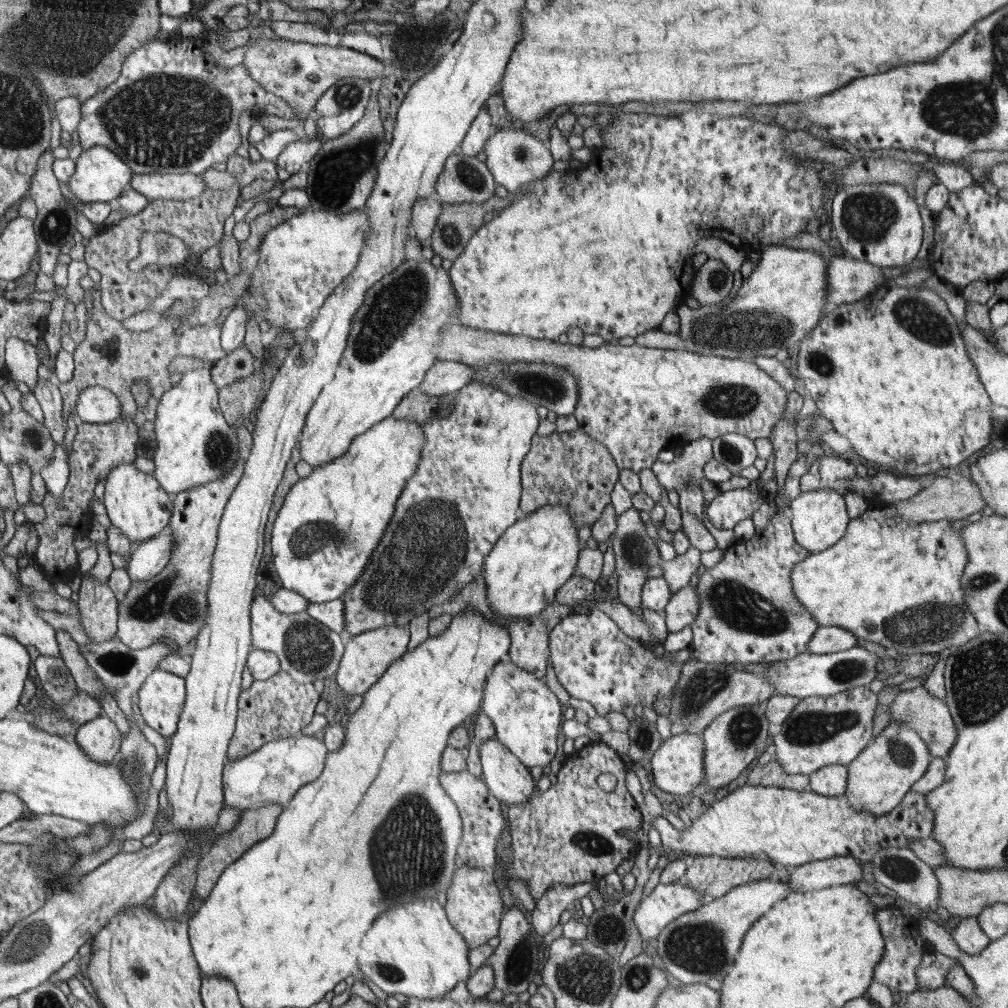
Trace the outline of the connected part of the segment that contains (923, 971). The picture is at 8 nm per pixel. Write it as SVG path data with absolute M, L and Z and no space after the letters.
M928 947L927 952L923 953L919 968L915 969L918 989L937 989L946 986L945 974L952 966L960 966L960 964Z

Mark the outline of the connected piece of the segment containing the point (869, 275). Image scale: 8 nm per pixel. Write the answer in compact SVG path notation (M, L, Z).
M849 256L834 257L828 261L826 267L826 300L830 307L837 307L841 304L853 303L862 297L876 291L880 286L887 286L887 279L882 272L882 268L870 264L870 262L852 259Z

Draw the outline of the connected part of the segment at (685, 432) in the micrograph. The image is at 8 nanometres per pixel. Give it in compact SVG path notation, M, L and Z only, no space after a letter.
M452 324L444 327L443 340L435 350L436 358L440 361L456 361L462 362L462 364L468 364L468 366L478 367L488 363L494 363L494 361L536 361L538 363L548 363L556 367L562 367L562 369L568 369L574 377L578 379L579 383L579 402L578 408L575 409L574 416L578 421L579 428L583 431L587 431L592 438L599 440L607 446L607 450L613 455L615 463L618 464L620 470L632 470L639 473L640 470L646 468L650 470L655 462L658 461L658 456L664 450L678 449L678 447L685 446L687 441L697 440L700 437L706 437L714 440L719 436L736 433L741 435L747 435L753 441L757 439L770 438L772 429L776 426L776 422L782 418L784 412L787 410L788 395L786 389L778 382L772 375L769 375L763 368L753 363L751 360L745 359L730 359L722 358L719 355L702 355L696 353L694 350L673 350L662 348L648 348L640 345L623 346L616 344L615 342L606 342L597 348L590 348L580 345L572 345L570 343L560 343L560 341L551 341L548 339L536 339L528 338L526 336L516 336L516 334L498 334L496 332L488 330L476 330L465 329L460 324Z

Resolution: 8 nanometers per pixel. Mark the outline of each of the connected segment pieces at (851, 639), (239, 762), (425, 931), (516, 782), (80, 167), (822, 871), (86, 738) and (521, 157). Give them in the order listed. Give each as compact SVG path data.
M818 627L816 634L808 643L810 654L832 654L834 651L843 651L856 647L858 639L845 628Z
M295 735L272 740L262 748L238 759L227 759L223 770L226 804L244 812L266 805L286 805L297 790L315 781L326 768L330 751L320 735Z
M436 898L416 900L408 904L396 905L388 912L380 913L380 922L372 926L372 936L360 948L360 970L364 976L374 982L380 990L389 994L402 994L410 998L432 1000L450 994L451 990L468 981L472 972L468 963L468 946L447 916L447 910L438 903Z
M492 738L479 746L482 775L488 790L507 805L526 803L537 793L530 769L512 751Z
M94 146L82 151L80 157L76 159L76 171L68 180L68 188L76 194L76 198L88 204L88 202L108 202L113 203L118 197L124 186L132 182L134 172L130 172L128 166L116 151L108 150L106 146Z
M832 857L791 868L788 884L792 890L805 893L838 885L850 885L864 880L859 860L852 857Z
M102 712L94 720L79 724L73 737L91 759L110 762L118 756L123 736L116 723Z
M509 125L496 132L492 131L484 144L484 151L487 156L488 170L492 171L496 182L500 182L508 192L518 192L523 184L541 180L554 170L555 161L552 159L548 145L524 130L522 126L516 129L513 125Z

